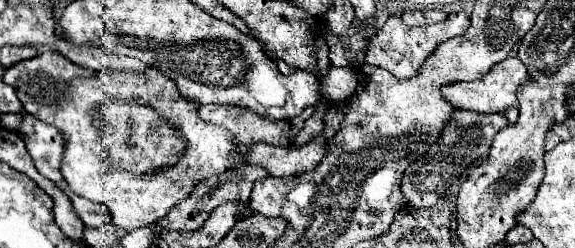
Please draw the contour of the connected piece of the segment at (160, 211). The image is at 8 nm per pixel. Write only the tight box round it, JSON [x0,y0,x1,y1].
[24,67,234,231]

